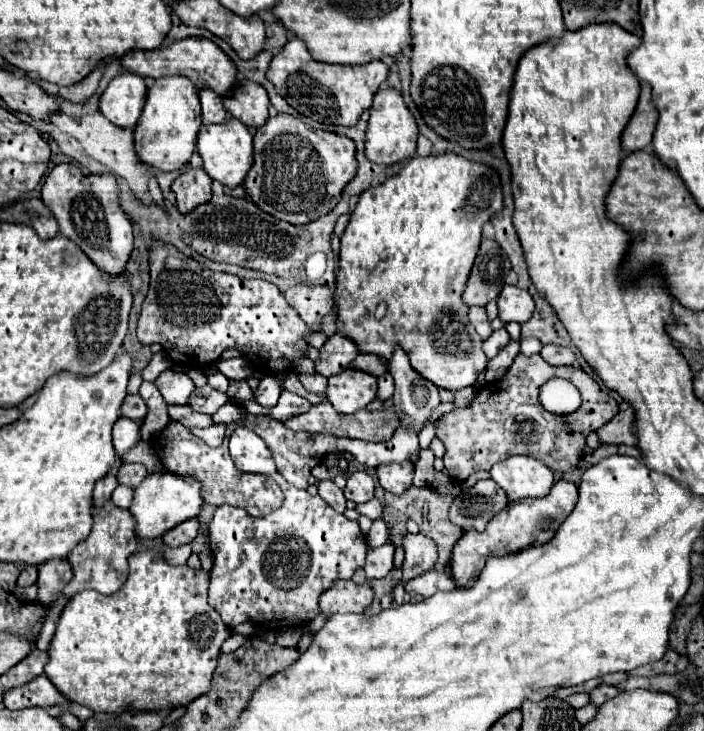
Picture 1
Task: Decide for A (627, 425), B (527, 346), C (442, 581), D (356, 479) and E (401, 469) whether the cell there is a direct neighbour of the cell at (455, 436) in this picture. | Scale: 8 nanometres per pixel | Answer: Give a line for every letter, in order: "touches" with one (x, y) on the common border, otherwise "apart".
A: touches (610, 419)
B: touches (528, 355)
C: apart
D: apart
E: apart

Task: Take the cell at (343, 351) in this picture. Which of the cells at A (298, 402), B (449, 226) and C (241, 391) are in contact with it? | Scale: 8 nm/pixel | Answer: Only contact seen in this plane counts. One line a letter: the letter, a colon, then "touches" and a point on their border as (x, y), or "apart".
A: apart
B: touches (351, 339)
C: apart

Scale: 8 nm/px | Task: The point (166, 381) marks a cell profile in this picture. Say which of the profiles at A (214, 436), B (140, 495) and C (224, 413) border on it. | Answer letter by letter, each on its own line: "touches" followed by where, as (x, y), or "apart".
A: apart
B: apart
C: apart

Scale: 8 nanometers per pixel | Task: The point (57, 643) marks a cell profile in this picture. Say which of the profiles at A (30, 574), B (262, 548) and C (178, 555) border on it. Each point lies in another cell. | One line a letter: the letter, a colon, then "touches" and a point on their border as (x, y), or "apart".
A: apart
B: touches (213, 607)
C: touches (168, 561)

